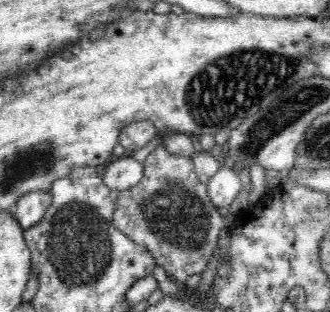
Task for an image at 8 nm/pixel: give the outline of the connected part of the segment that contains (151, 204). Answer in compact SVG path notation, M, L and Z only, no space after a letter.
M163 143L156 147L144 160L143 178L130 190L120 191L117 210L113 214L113 225L123 231L135 243L145 245L156 264L163 267L178 284L184 285L189 276L207 270L218 245L218 236L227 219L221 216L208 195L207 185L203 184L194 171L194 162L186 156L175 156L165 150Z

